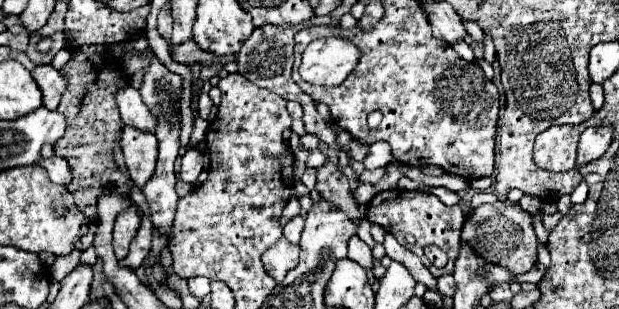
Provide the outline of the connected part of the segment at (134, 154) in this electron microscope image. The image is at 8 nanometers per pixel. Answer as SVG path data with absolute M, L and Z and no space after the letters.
M124 127L122 129L122 153L126 167L130 171L130 179L136 187L142 187L154 173L156 167L156 155L158 145L154 133L148 131L136 131L136 127Z

